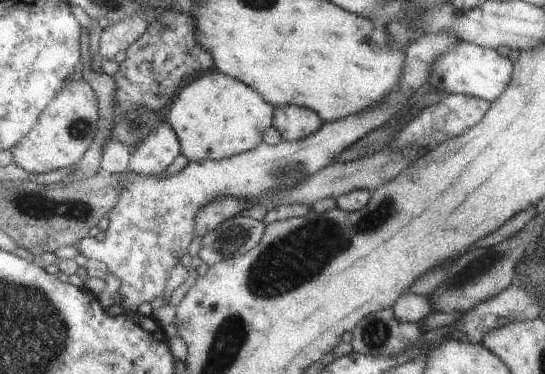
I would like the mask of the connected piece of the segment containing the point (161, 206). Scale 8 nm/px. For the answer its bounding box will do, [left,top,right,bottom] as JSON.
[76,32,458,312]

